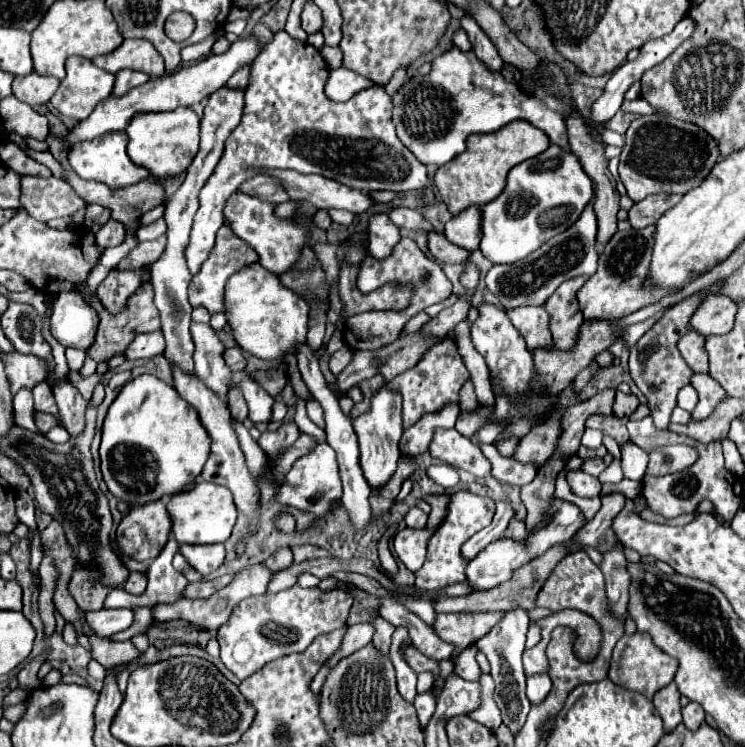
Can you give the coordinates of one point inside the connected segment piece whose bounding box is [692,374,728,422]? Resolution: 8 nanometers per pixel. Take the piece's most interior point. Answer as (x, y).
(711, 394)

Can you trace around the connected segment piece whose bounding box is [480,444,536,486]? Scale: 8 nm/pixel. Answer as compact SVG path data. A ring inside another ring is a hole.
M480 444L480 450L492 464L492 478L508 486L526 486L536 476L534 464L522 464L514 458L502 458L494 444Z

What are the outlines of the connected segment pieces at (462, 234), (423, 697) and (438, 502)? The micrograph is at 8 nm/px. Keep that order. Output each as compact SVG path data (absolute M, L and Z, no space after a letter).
M478 206L466 208L462 214L454 216L446 224L446 230L444 230L446 238L456 246L462 246L464 250L474 252L478 248L480 236L482 236L482 232L480 232L480 228L482 228L480 216L482 216L482 210Z
M432 692L418 694L418 696L416 696L416 702L414 702L414 708L416 708L416 712L418 712L418 720L420 720L420 726L422 726L422 730L424 730L426 724L430 722L430 716L434 714L434 708L436 708L436 700L434 700Z
M432 494L424 498L431 506L431 512L428 515L426 528L438 528L442 516L446 516L448 508L448 494Z

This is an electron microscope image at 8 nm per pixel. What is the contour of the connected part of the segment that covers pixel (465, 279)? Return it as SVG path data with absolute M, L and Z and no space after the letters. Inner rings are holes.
M466 264L466 274L462 274L462 286L476 288L478 286L478 268L472 264Z

